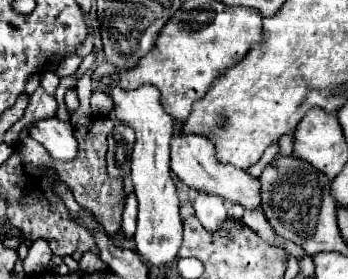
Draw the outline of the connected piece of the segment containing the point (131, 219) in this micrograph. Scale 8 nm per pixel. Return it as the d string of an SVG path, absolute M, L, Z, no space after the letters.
M131 193L126 198L124 216L122 216L122 232L126 236L134 236L134 232L136 232L136 220L138 220L138 198L136 198L136 194Z

